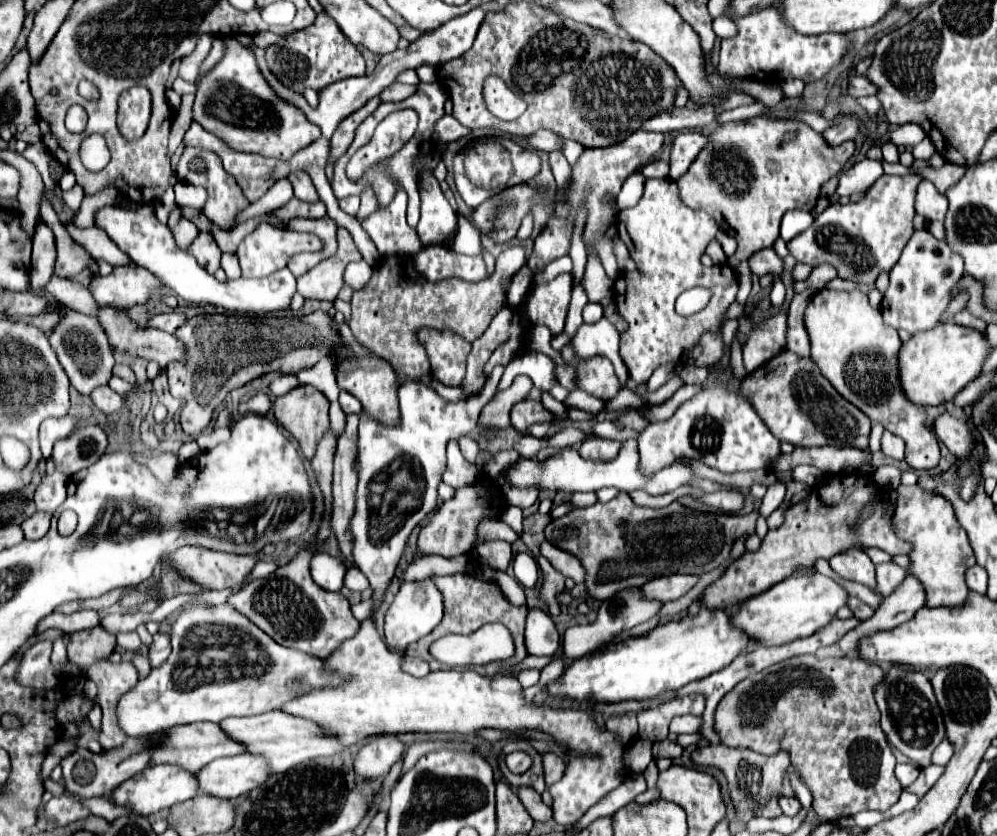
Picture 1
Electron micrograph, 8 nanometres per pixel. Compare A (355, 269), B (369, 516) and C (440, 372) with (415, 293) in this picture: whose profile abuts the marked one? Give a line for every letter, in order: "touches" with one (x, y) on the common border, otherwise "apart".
A: touches (367, 281)
B: touches (408, 381)
C: touches (437, 330)

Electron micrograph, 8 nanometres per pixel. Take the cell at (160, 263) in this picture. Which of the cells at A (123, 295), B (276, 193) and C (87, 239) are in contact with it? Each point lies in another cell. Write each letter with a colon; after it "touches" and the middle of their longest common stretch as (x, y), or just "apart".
A: touches (150, 273)
B: apart
C: touches (115, 243)

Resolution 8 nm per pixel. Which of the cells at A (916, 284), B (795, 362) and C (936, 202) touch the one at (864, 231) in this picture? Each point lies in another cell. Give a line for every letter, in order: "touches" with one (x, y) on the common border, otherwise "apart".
A: touches (901, 251)
B: apart
C: touches (915, 195)

